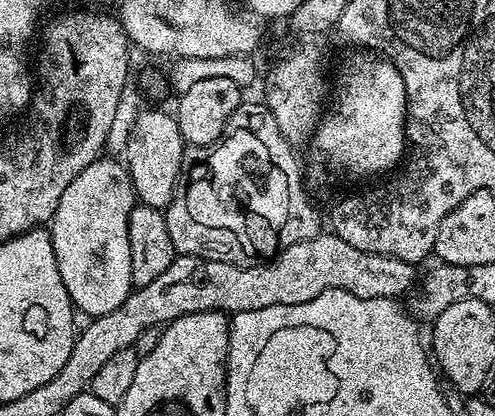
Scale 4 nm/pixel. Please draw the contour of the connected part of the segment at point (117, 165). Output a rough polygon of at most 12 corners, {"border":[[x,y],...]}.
{"border":[[100,156],[49,222],[71,303],[92,319],[133,292],[122,160]]}

